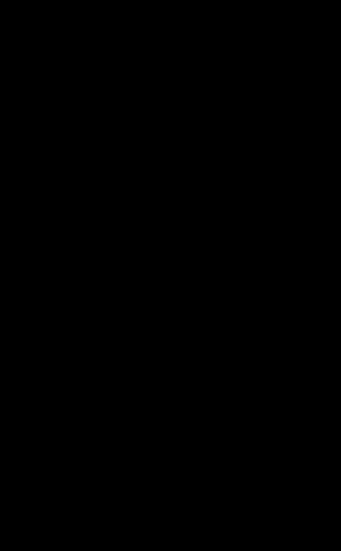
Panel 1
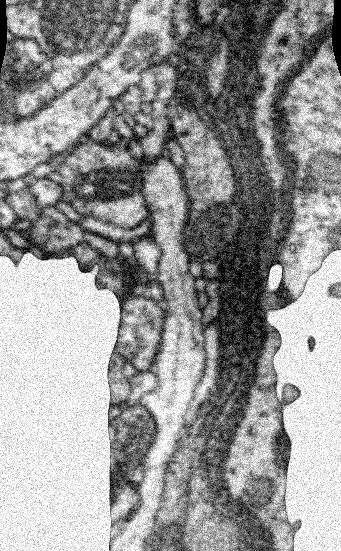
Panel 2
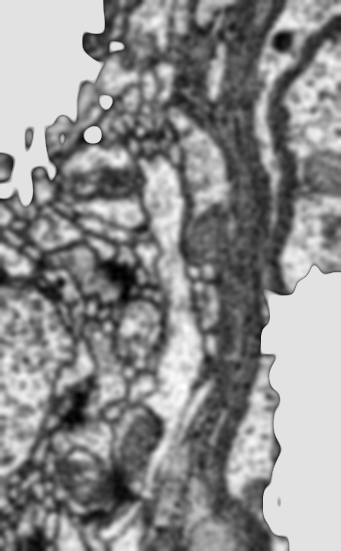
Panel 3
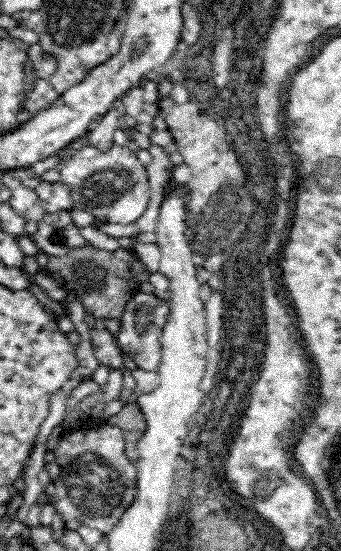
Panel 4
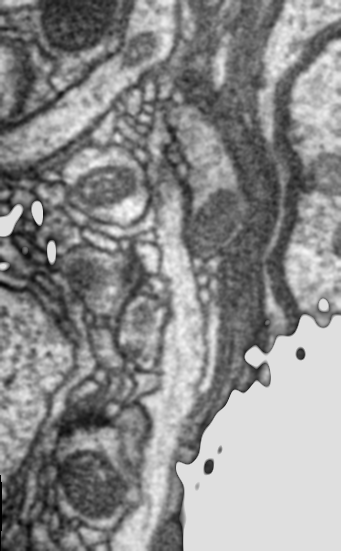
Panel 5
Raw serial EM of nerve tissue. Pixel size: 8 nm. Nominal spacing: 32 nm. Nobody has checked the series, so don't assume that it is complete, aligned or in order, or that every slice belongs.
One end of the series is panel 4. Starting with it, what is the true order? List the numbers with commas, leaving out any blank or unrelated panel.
4, 5, 2, 3

